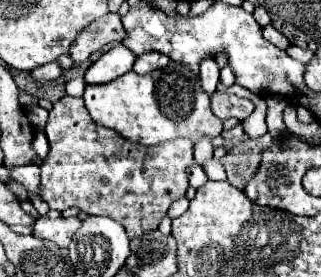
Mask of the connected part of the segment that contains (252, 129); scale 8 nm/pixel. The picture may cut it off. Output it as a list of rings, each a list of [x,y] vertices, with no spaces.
[[[219,82],[217,90],[231,94],[239,94],[241,97],[245,96],[255,104],[253,114],[251,114],[247,120],[243,120],[243,130],[245,130],[245,134],[247,134],[249,138],[259,138],[259,136],[263,136],[263,134],[267,132],[267,124],[265,124],[267,102],[265,102],[263,96],[255,95],[246,88],[239,86],[237,83],[233,84],[233,86],[225,87]]]

